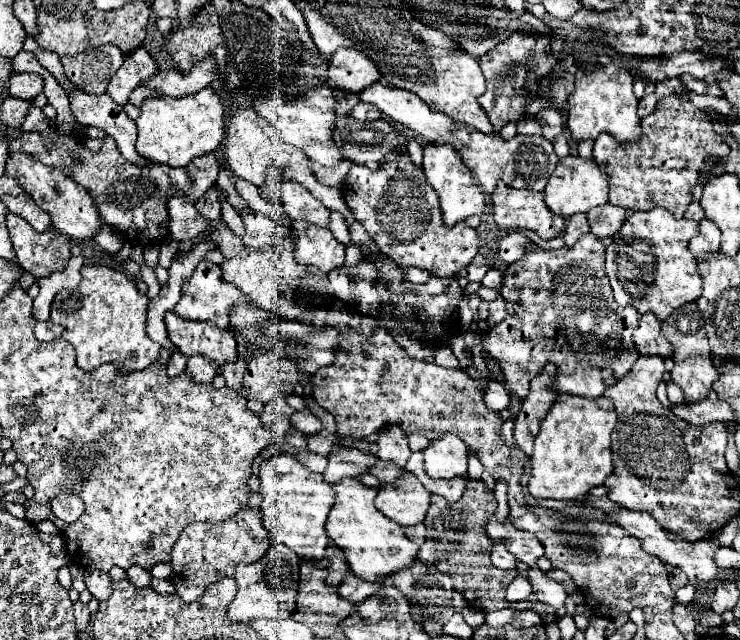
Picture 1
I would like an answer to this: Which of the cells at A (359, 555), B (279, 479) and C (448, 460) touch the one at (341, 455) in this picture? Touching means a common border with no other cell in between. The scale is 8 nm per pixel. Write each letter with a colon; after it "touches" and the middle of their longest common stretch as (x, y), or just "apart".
A: touches (344, 478)
B: touches (326, 480)
C: apart

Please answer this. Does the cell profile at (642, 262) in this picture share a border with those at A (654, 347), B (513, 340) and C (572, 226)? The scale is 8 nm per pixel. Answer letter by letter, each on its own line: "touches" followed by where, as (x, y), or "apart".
A: touches (653, 314)
B: touches (611, 287)
C: apart

